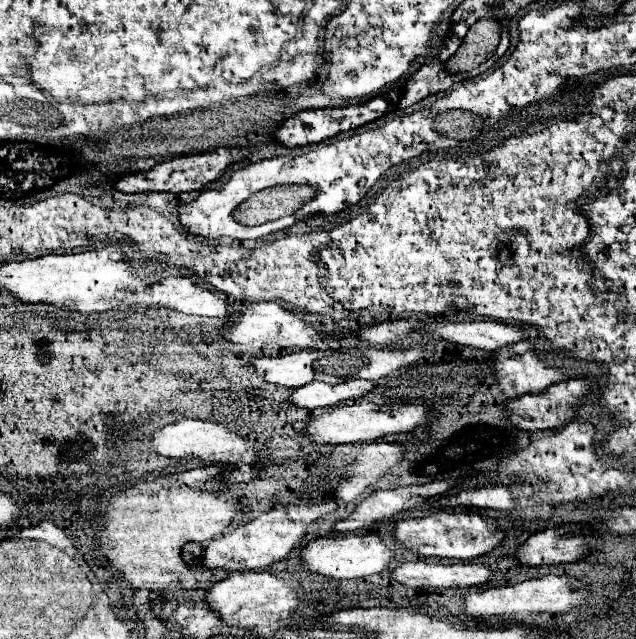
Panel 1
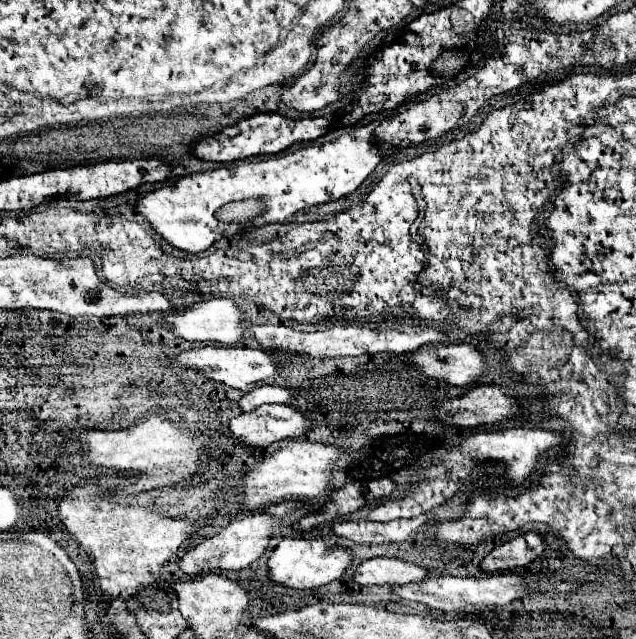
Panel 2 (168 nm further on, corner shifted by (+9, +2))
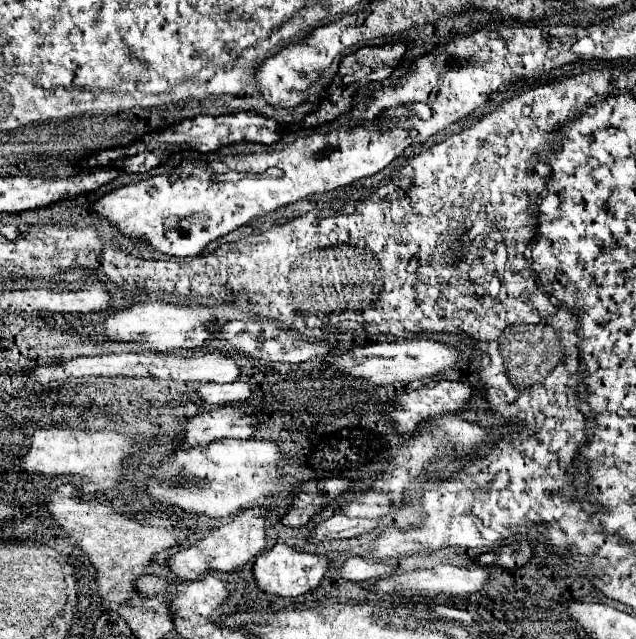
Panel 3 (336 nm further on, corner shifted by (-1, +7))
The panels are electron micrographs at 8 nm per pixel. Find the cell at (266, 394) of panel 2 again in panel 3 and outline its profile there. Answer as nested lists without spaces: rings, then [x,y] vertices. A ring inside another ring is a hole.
[[[242,381],[204,383],[196,389],[196,395],[210,405],[226,405],[230,401],[244,401],[246,397],[250,397],[250,385]]]

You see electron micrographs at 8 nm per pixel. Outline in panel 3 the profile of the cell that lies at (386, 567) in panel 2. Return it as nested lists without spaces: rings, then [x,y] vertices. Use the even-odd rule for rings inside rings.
[[[350,557],[344,561],[340,575],[348,581],[370,581],[370,579],[380,577],[384,571],[390,571],[390,567],[380,561],[366,561],[362,557]]]

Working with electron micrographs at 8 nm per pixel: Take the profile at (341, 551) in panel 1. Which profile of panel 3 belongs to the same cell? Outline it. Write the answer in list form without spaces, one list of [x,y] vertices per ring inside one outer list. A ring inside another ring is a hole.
[[[280,541],[268,553],[262,553],[256,557],[252,571],[254,571],[254,581],[260,591],[268,595],[278,595],[278,597],[298,597],[320,585],[320,581],[326,575],[326,567],[328,567],[328,559],[324,555],[298,553]]]

